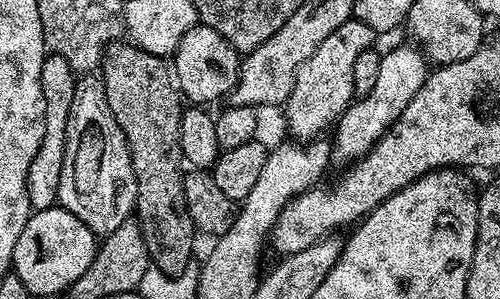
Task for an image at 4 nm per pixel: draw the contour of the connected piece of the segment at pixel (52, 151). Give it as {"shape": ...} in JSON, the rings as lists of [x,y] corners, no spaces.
{"shape":[[[47,55],[44,66],[40,70],[40,86],[44,94],[44,138],[40,142],[40,150],[36,150],[36,158],[32,158],[32,166],[28,166],[28,202],[35,212],[52,208],[58,204],[60,190],[60,170],[64,166],[64,150],[66,149],[66,127],[68,114],[72,110],[74,97],[74,81],[76,74],[64,58]]]}

